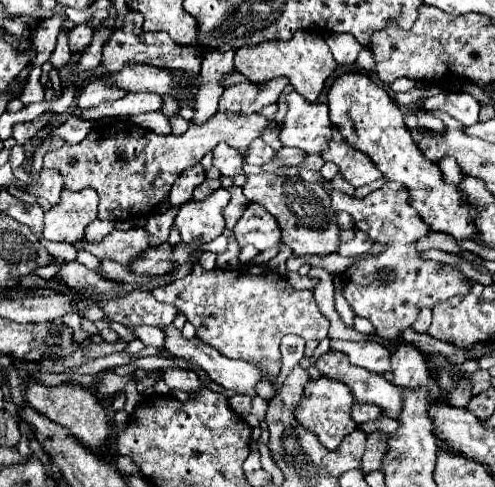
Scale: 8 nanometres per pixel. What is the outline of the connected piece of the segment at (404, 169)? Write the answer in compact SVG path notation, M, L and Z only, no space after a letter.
M346 73L334 81L328 93L328 105L330 121L340 129L344 141L370 157L388 181L398 181L408 189L408 203L432 231L444 231L454 239L478 237L472 227L472 219L468 219L468 207L464 207L464 203L460 203L460 195L456 195L456 187L448 185L442 179L442 171L432 167L432 163L416 151L416 143L412 143L408 127L404 127L400 107L380 85L362 73Z

